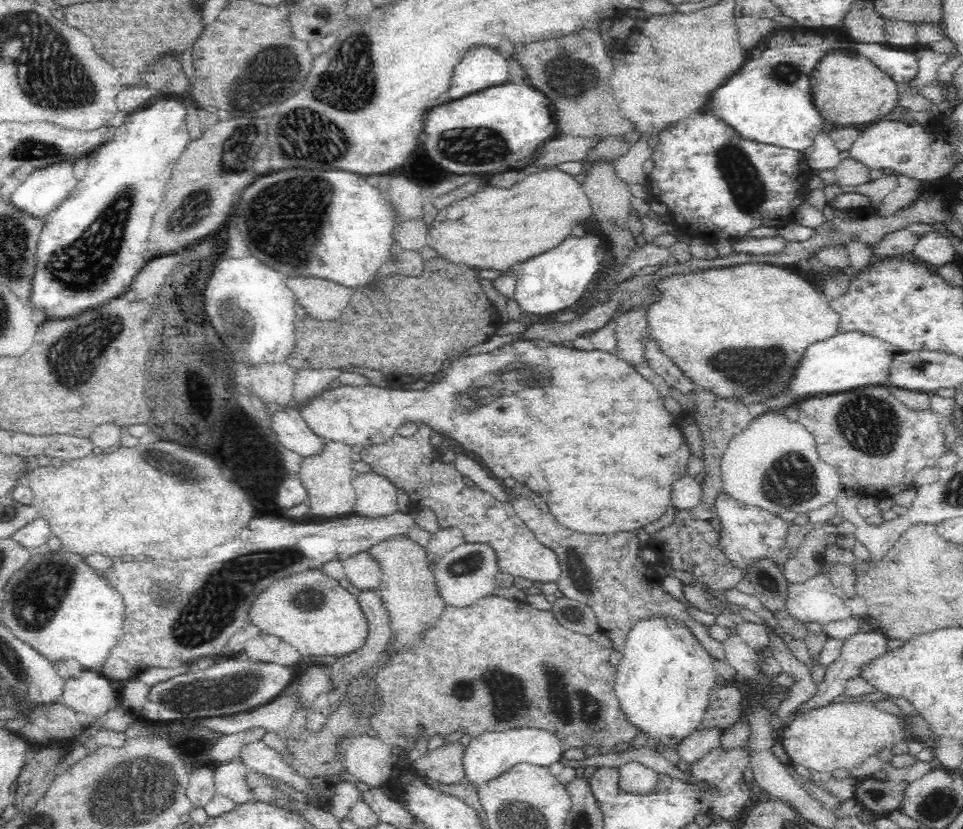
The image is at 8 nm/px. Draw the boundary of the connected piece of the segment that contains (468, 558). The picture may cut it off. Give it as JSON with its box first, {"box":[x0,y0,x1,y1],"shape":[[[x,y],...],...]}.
{"box":[430,543,500,607],"shape":[[[486,543],[460,544],[447,552],[430,568],[434,575],[434,585],[444,604],[456,607],[468,607],[478,599],[492,595],[495,588],[494,578],[500,571],[496,566],[496,555]]]}

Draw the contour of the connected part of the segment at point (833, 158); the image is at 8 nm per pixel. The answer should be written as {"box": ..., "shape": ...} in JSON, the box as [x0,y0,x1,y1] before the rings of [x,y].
{"box":[805,132,843,172],"shape":[[[821,132],[805,150],[805,157],[813,172],[835,170],[841,162],[843,152],[834,145],[834,141]]]}

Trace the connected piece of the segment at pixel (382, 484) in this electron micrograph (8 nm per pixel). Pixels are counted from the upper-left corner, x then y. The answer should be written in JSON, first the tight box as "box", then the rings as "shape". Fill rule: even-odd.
{"box":[354,472,398,516],"shape":[[[358,472],[354,476],[356,510],[362,516],[382,516],[398,511],[397,486],[374,472]]]}

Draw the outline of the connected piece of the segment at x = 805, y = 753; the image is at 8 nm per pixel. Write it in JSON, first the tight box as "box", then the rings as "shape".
{"box":[781,703,905,771],"shape":[[[833,703],[810,708],[804,714],[788,720],[781,733],[786,752],[792,763],[802,769],[834,771],[837,767],[850,770],[870,753],[876,754],[905,735],[902,720],[871,703]]]}

